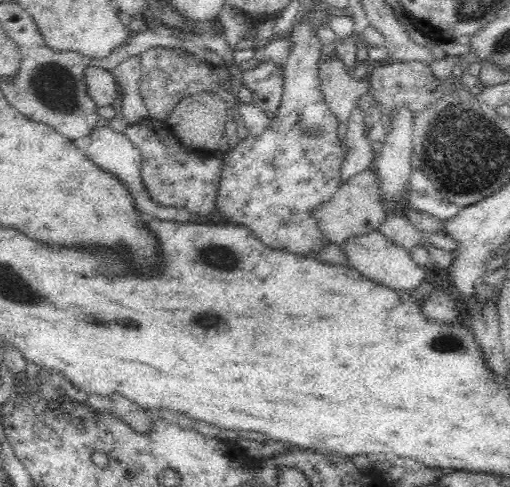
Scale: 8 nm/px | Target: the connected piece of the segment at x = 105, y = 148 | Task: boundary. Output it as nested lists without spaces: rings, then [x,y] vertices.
[[[102,126],[95,129],[90,134],[90,144],[86,152],[86,156],[95,163],[100,169],[111,173],[111,175],[117,177],[123,186],[127,187],[131,191],[133,201],[135,201],[135,209],[139,214],[146,218],[157,218],[165,221],[177,221],[180,223],[189,223],[191,218],[190,212],[183,207],[163,206],[158,202],[155,202],[149,193],[145,190],[142,174],[142,154],[139,149],[133,146],[131,141],[127,139],[127,136],[120,132],[115,132],[113,129]]]

